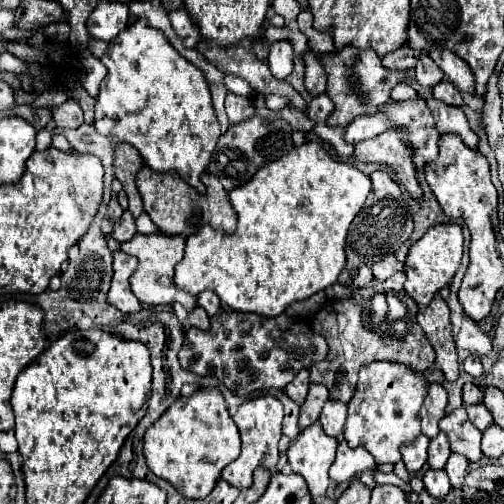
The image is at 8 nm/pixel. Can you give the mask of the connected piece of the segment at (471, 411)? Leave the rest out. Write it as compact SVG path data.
M478 404L478 406L468 406L468 408L466 408L466 412L468 412L470 422L472 422L480 432L484 432L488 426L492 426L492 424L494 424L492 416L488 414L486 406L482 406L482 404Z

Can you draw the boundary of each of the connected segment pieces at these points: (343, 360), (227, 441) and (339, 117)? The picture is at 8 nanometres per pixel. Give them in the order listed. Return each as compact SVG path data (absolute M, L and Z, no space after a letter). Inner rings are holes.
M396 272L384 282L372 280L366 288L354 292L352 298L340 300L340 302L336 302L336 300L328 302L314 316L312 330L326 338L326 342L330 346L330 354L326 356L326 360L318 362L318 366L310 368L310 382L312 384L324 384L328 388L328 392L330 392L330 400L350 402L350 398L354 394L356 380L358 380L358 370L360 370L362 364L368 364L368 362L374 362L374 360L402 362L402 364L412 366L418 372L426 372L434 364L434 348L430 346L430 342L426 340L426 336L422 334L422 330L420 330L420 326L416 322L418 306L406 294L404 280L406 280L404 272ZM376 294L386 294L390 304L400 304L400 316L398 318L394 318L392 316L394 312L390 312L390 310L388 310L388 316L386 316L386 320L390 320L390 322L396 322L396 320L404 320L406 322L406 330L404 332L394 332L394 328L392 328L392 334L396 334L396 338L394 336L386 336L384 330L382 330L384 326L376 326L376 332L370 326L370 316L366 312L366 304Z
M200 388L190 396L180 396L144 434L144 456L148 468L158 476L168 480L186 498L206 498L220 472L240 454L240 434L234 420L228 414L228 406L218 388Z
M344 46L336 54L314 54L328 74L326 94L334 104L334 112L328 116L328 126L348 126L356 116L376 114L380 108L392 102L390 90L408 80L408 70L390 70L382 64L382 58L374 50L358 50Z

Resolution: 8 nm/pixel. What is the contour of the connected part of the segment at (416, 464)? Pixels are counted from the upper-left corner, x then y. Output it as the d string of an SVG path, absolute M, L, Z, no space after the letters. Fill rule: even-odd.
M418 436L418 442L412 442L410 446L402 448L402 460L408 468L408 472L418 472L426 464L426 452L428 452L428 438Z

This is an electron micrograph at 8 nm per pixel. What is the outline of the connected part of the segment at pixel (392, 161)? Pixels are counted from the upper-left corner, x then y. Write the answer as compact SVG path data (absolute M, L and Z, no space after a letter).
M386 130L386 134L368 138L364 142L358 142L354 146L354 156L360 162L374 162L374 164L386 164L396 180L408 190L408 194L422 202L424 194L416 180L416 170L412 164L410 150L400 142L400 134L394 130Z

